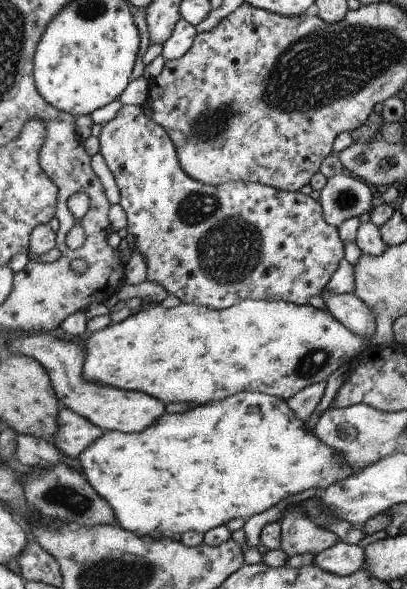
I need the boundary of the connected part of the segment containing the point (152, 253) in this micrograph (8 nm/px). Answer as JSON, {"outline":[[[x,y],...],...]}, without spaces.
{"outline":[[[124,105],[115,118],[103,124],[98,138],[99,152],[113,173],[120,190],[119,204],[124,208],[128,220],[126,228],[135,238],[132,247],[141,251],[147,259],[146,280],[157,282],[159,286],[165,288],[169,295],[177,296],[181,303],[191,303],[215,310],[233,307],[243,299],[285,301],[302,305],[308,303],[311,296],[320,296],[326,284],[336,274],[341,259],[344,257],[344,242],[338,228],[324,219],[322,204],[310,195],[305,195],[300,191],[280,191],[261,183],[231,181],[213,186],[191,178],[179,164],[177,146],[171,140],[169,133],[158,122],[147,117],[139,105]]]}

